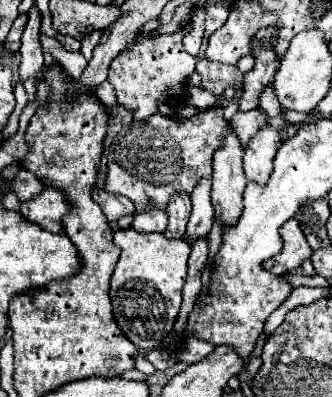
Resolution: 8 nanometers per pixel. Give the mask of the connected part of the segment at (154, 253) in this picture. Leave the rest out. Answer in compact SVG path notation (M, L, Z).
M134 228L116 230L114 244L122 250L110 284L114 318L136 348L160 348L162 340L172 332L182 306L182 286L186 282L192 248L188 240L170 240L164 234L142 234Z

